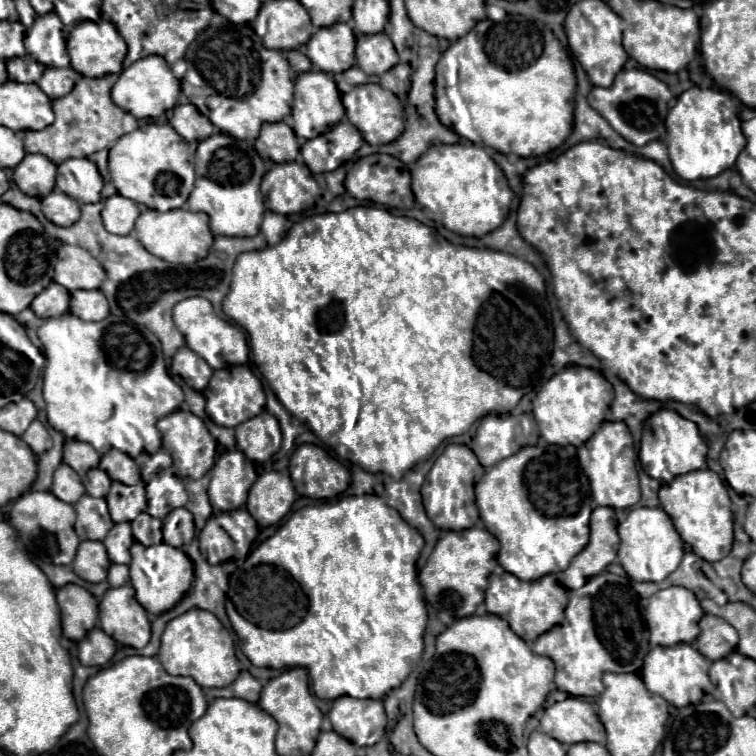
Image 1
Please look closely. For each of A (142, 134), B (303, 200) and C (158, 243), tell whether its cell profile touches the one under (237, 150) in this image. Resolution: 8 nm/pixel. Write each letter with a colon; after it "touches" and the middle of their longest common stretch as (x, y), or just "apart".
A: touches (189, 195)
B: touches (260, 189)
C: touches (197, 211)

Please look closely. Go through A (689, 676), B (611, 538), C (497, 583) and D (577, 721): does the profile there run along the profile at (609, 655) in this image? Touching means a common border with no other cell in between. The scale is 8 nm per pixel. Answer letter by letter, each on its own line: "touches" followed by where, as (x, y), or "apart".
A: touches (641, 666)
B: touches (586, 580)
C: touches (557, 625)
D: touches (576, 696)

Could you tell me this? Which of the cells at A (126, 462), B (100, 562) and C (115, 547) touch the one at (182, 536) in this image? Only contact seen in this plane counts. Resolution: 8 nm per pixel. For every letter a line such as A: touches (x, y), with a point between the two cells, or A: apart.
A: apart
B: apart
C: apart

